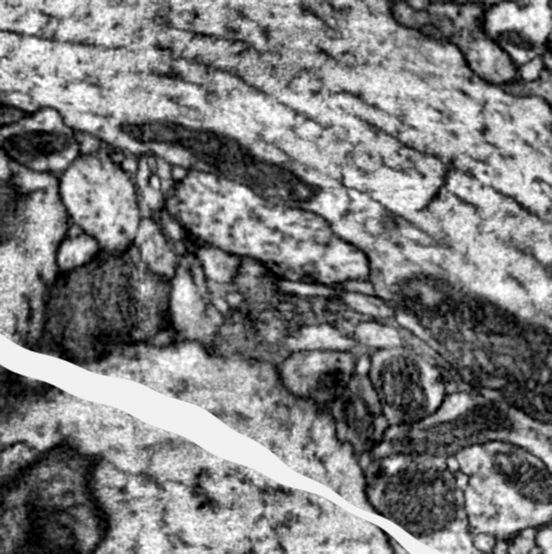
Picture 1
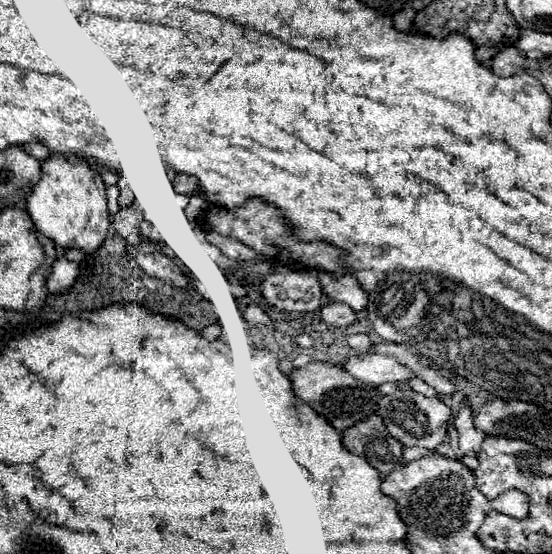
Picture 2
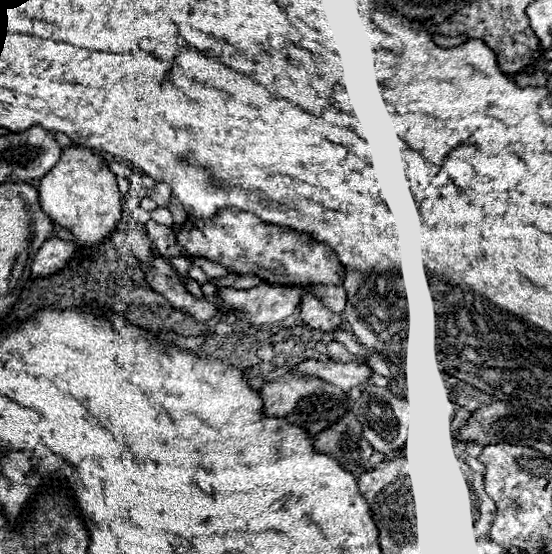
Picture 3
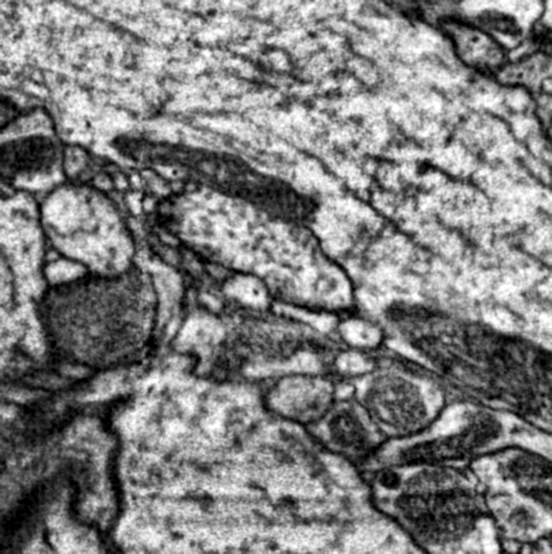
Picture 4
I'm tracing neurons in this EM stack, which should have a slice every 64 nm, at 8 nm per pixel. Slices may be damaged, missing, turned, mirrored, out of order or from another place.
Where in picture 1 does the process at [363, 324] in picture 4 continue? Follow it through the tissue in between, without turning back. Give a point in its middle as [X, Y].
[367, 304]

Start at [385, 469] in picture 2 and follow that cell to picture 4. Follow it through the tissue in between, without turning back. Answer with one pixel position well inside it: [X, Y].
[347, 430]

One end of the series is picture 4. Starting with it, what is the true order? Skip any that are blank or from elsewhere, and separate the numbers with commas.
4, 1, 3, 2

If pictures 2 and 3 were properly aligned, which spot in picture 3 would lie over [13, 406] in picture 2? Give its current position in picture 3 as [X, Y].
[1, 392]

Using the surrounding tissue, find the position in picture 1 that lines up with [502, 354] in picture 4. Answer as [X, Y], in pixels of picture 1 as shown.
[515, 347]

